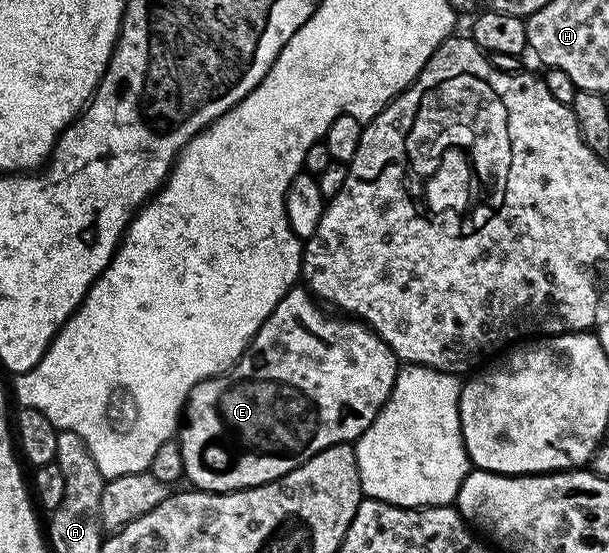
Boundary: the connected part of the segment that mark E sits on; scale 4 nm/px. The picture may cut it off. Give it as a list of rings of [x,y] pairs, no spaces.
[[[295,284],[288,293],[276,304],[276,308],[264,320],[264,324],[254,333],[254,339],[248,344],[248,348],[238,357],[238,361],[223,374],[217,374],[211,378],[205,378],[186,397],[184,407],[184,417],[181,419],[176,441],[180,448],[180,456],[184,456],[183,475],[185,481],[193,489],[207,490],[209,494],[227,494],[233,490],[247,490],[253,486],[259,486],[265,482],[276,480],[288,472],[295,470],[297,466],[302,466],[316,452],[320,452],[329,446],[335,446],[341,442],[353,443],[364,431],[376,420],[376,416],[382,410],[382,405],[388,400],[388,396],[394,387],[394,381],[400,369],[400,363],[394,354],[384,344],[380,335],[375,334],[365,322],[351,320],[346,316],[333,318],[330,314],[325,314],[323,307],[312,297],[309,290],[301,285]]]

